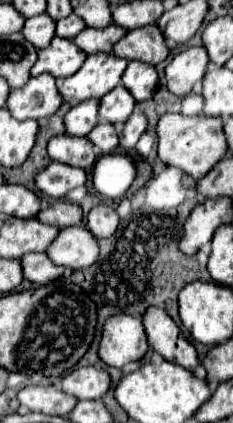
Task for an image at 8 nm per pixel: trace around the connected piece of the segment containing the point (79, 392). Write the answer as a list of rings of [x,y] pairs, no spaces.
[[[80,367],[62,379],[62,389],[78,399],[102,399],[112,387],[112,377],[98,367]]]

